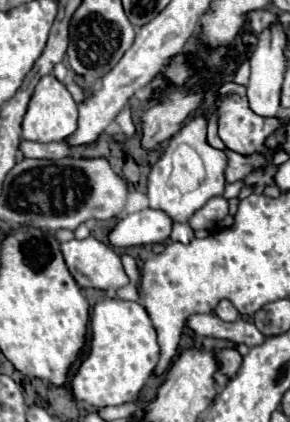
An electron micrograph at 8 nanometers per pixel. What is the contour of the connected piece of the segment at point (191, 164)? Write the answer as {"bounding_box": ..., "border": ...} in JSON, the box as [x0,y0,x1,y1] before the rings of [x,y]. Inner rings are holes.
{"bounding_box":[148,114,226,222],"border":[[[196,114],[194,122],[186,124],[164,150],[162,158],[152,166],[148,174],[148,198],[150,208],[166,212],[172,222],[188,222],[188,218],[202,208],[210,198],[220,196],[224,192],[226,154],[222,150],[214,150],[206,142],[206,116]]]}

